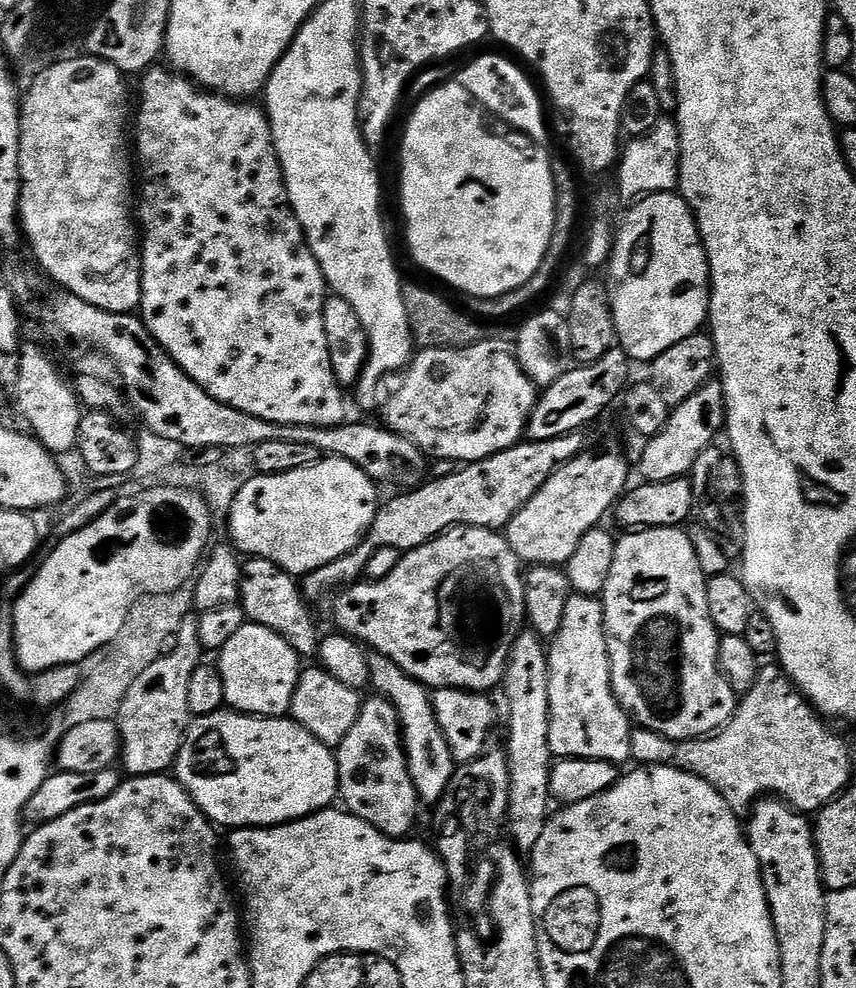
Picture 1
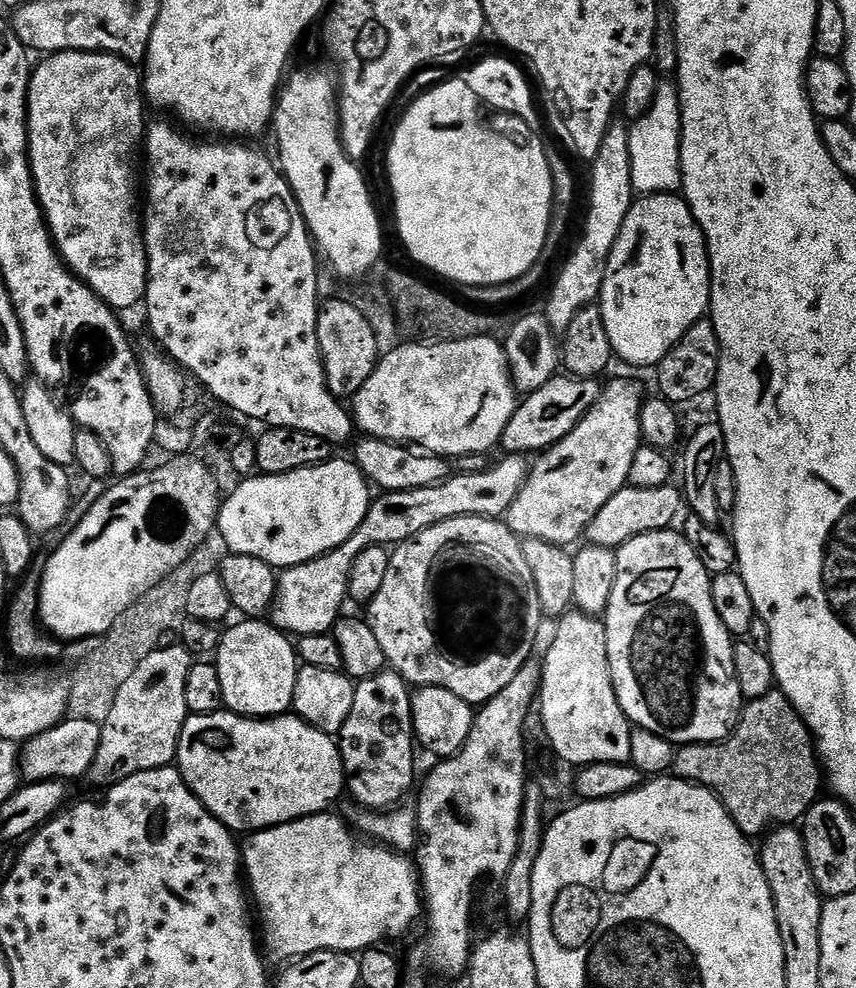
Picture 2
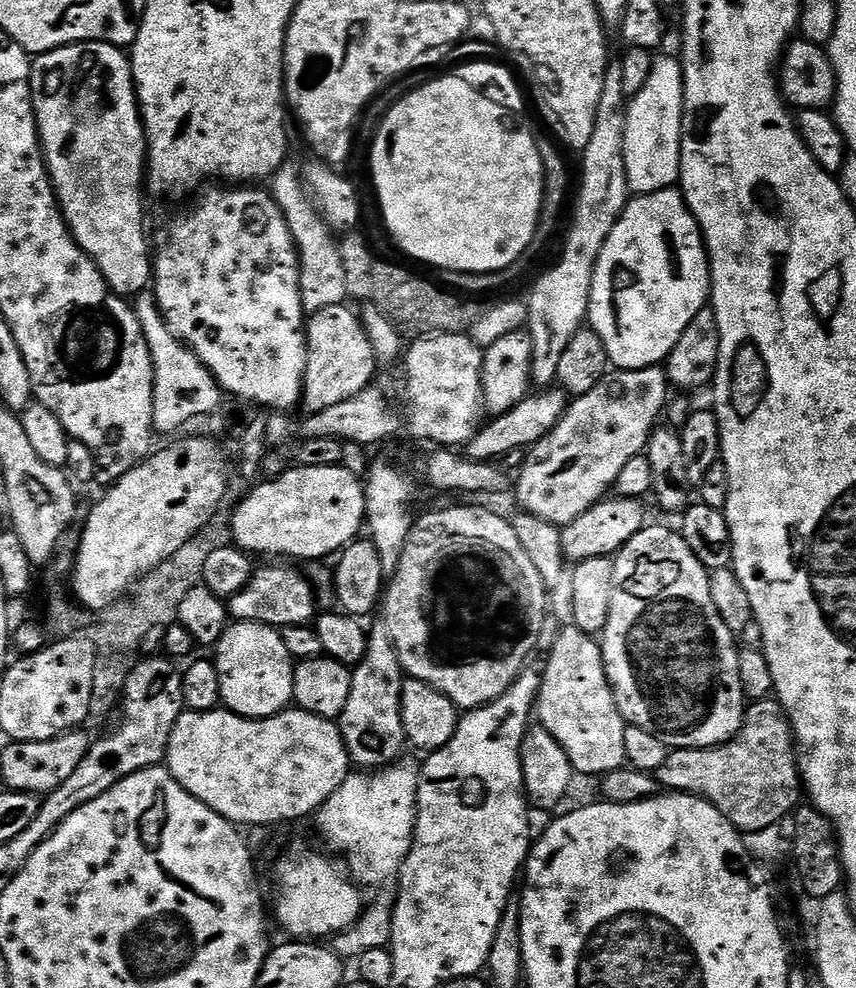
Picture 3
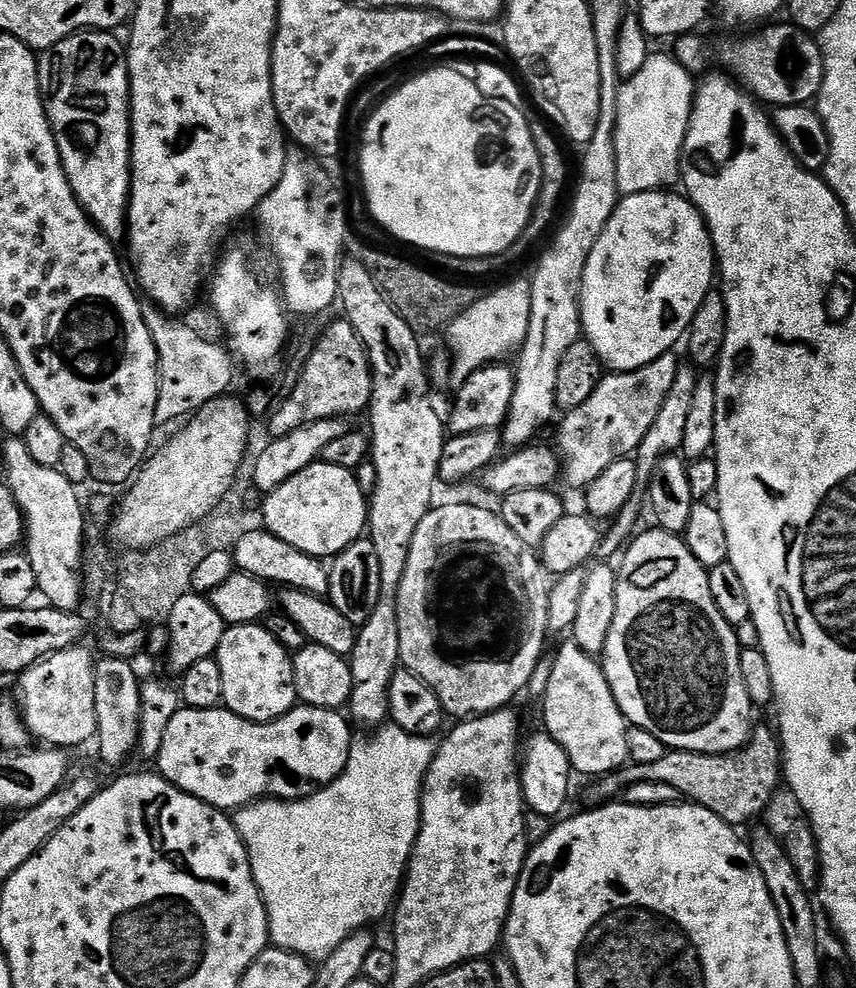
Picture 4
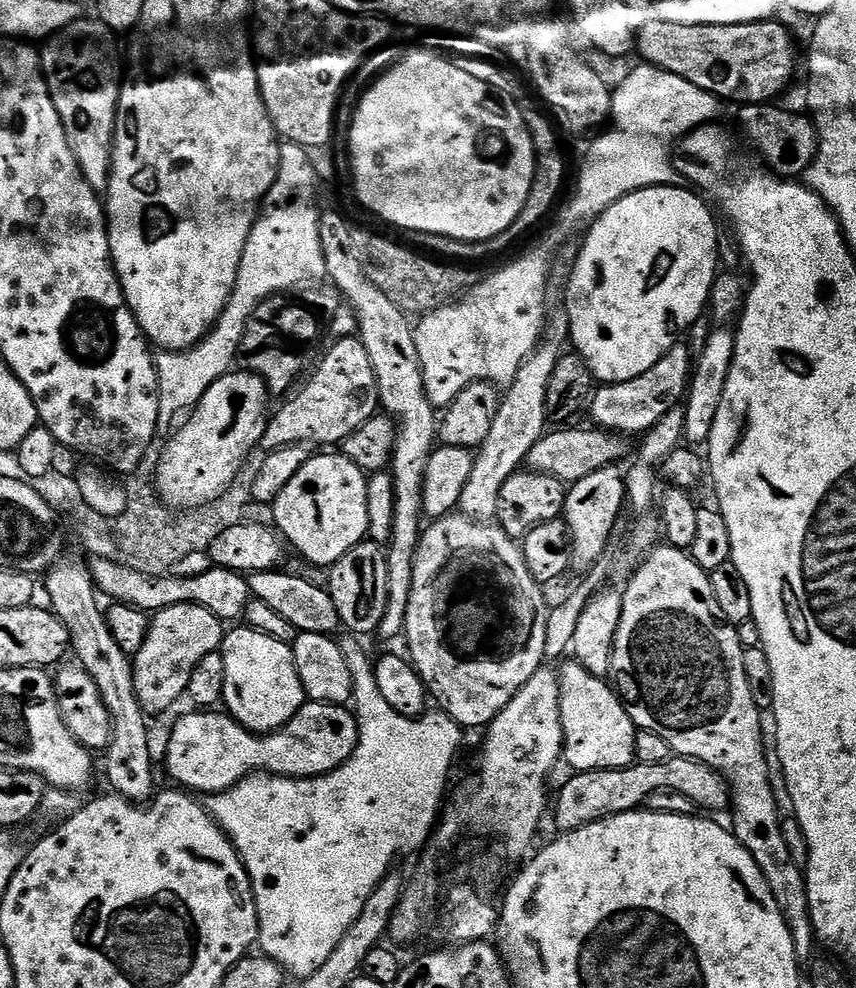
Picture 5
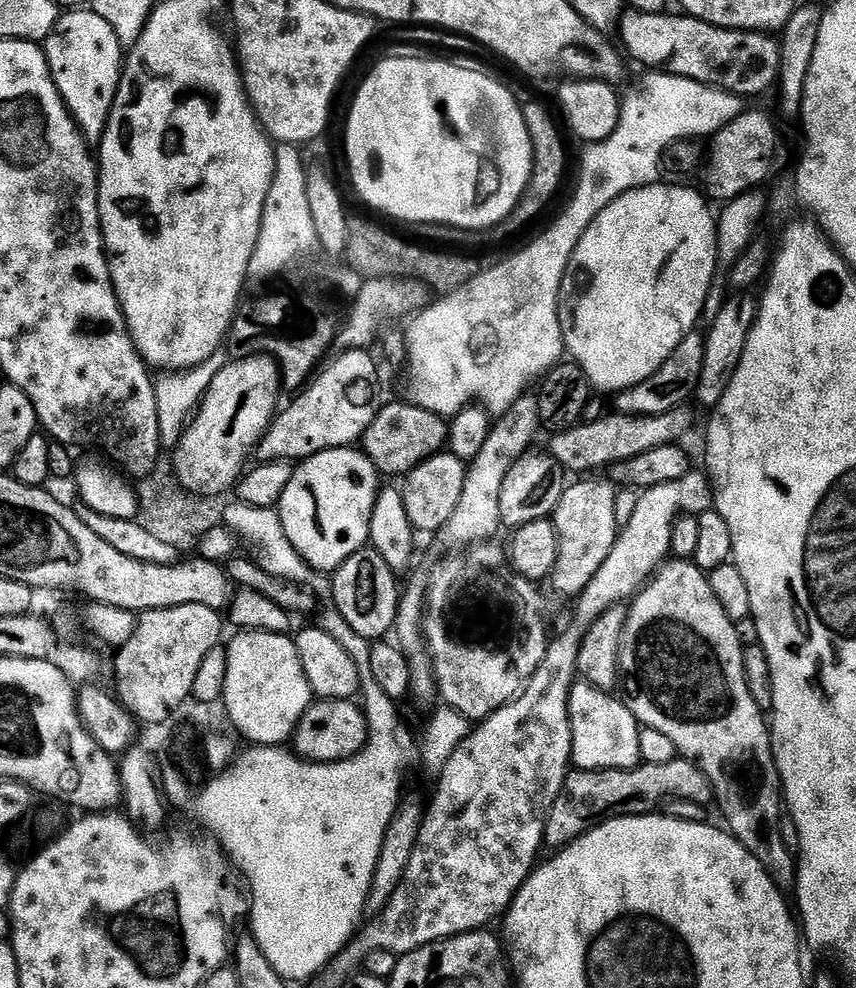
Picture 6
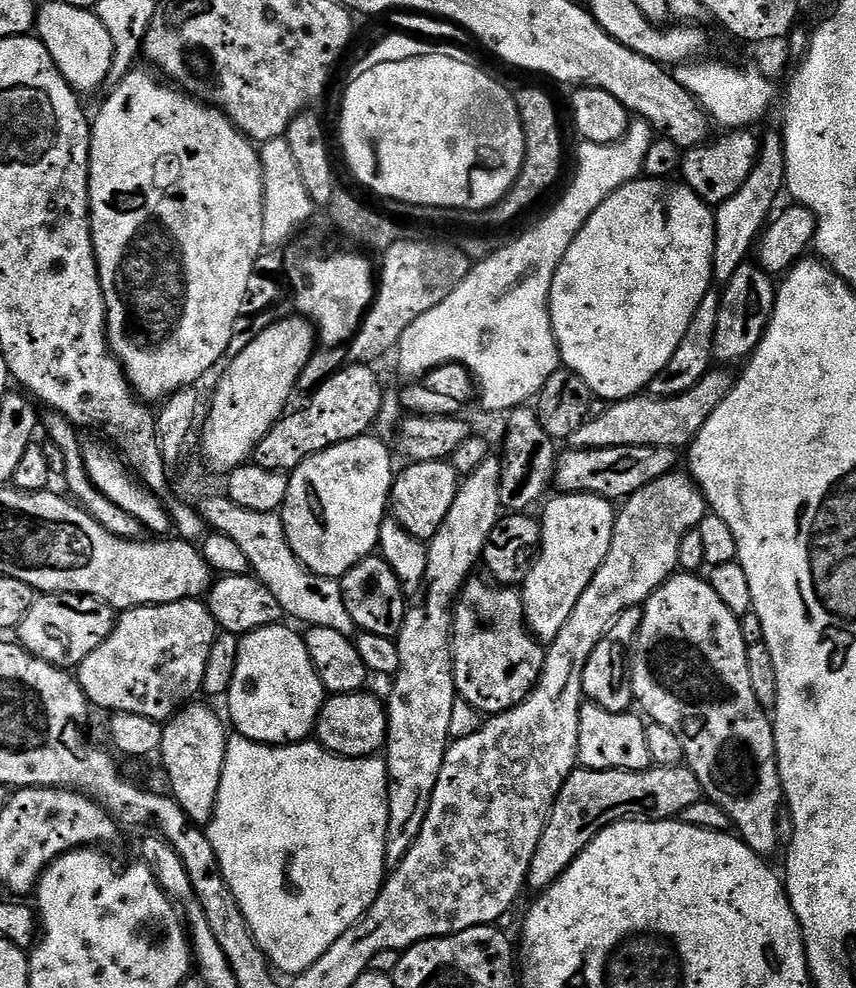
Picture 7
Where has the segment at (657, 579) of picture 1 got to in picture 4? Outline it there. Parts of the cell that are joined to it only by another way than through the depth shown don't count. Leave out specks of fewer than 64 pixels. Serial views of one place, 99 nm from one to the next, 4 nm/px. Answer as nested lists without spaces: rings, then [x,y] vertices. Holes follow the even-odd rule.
[[[653,527],[651,531],[641,531],[627,545],[622,556],[624,565],[619,565],[616,574],[614,626],[610,626],[610,638],[606,638],[602,653],[610,690],[629,725],[650,730],[669,750],[739,752],[754,731],[754,706],[738,667],[741,648],[736,629],[718,614],[714,594],[710,594],[708,569],[700,564],[685,541],[677,533],[662,528]]]

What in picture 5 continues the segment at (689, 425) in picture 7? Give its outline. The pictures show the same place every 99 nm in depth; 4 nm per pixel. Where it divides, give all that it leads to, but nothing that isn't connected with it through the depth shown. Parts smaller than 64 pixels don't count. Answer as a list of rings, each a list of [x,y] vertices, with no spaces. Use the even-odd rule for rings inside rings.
[[[564,426],[544,435],[530,450],[527,467],[541,476],[557,476],[565,485],[571,486],[586,478],[586,474],[594,474],[594,470],[619,465],[619,460],[628,452],[628,444],[624,441],[627,439],[623,435],[595,426],[572,427],[576,426]]]

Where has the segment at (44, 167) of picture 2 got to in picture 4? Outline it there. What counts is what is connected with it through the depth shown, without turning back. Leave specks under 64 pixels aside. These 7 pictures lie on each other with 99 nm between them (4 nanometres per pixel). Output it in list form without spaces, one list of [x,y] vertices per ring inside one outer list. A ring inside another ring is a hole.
[[[85,30],[75,32],[73,36],[67,36],[62,42],[55,44],[53,48],[39,53],[38,63],[40,66],[40,95],[44,98],[44,109],[48,115],[48,121],[52,127],[52,133],[58,146],[58,154],[62,170],[70,184],[70,190],[76,196],[82,210],[92,219],[99,232],[108,241],[123,241],[126,236],[126,225],[128,223],[128,195],[132,192],[132,117],[130,115],[130,97],[128,95],[128,58],[123,43],[115,40],[112,32],[98,32]]]

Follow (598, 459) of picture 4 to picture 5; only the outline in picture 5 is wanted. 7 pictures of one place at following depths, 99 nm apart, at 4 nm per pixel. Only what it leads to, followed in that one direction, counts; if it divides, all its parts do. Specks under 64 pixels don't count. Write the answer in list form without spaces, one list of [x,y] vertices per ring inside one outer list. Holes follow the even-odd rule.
[[[678,342],[666,355],[658,358],[658,362],[654,362],[646,374],[638,374],[638,378],[630,378],[630,382],[597,387],[590,401],[591,423],[617,434],[649,432],[667,412],[685,399],[693,367],[694,357],[688,352],[687,343]]]

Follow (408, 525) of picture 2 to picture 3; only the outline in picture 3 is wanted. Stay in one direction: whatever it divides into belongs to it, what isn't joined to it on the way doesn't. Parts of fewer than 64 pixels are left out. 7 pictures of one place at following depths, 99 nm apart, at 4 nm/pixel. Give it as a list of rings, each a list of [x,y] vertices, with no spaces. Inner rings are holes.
[[[274,562],[270,568],[257,567],[250,582],[227,600],[228,614],[233,621],[249,620],[274,629],[299,624],[311,625],[318,615],[316,592],[311,579],[296,568],[282,568]]]

